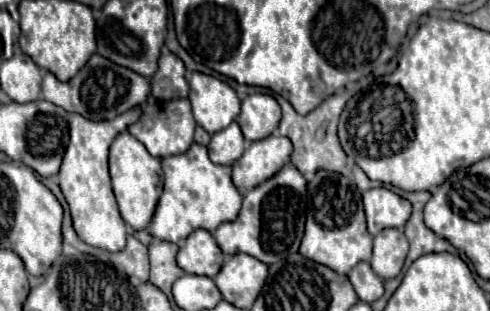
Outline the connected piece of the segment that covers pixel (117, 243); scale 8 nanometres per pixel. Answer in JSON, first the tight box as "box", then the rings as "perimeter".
{"box":[60,108,140,252],"perimeter":[[[140,108],[130,110],[128,114],[122,114],[120,118],[114,118],[112,122],[92,122],[86,120],[80,114],[70,114],[70,144],[66,148],[62,168],[60,168],[60,190],[70,206],[72,224],[80,240],[84,240],[90,246],[108,250],[108,252],[120,252],[126,246],[126,224],[118,212],[110,176],[108,176],[108,148],[120,132],[124,132],[136,118],[140,116]]]}

